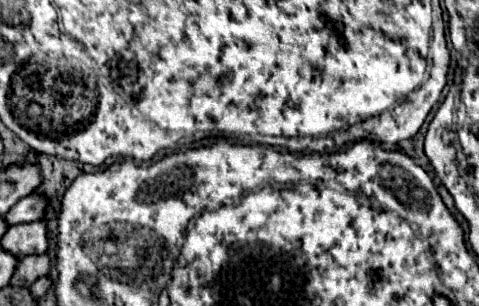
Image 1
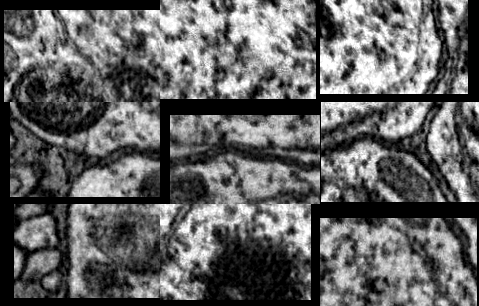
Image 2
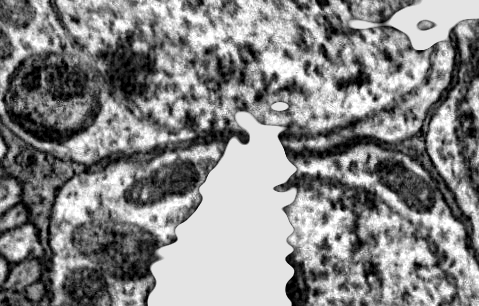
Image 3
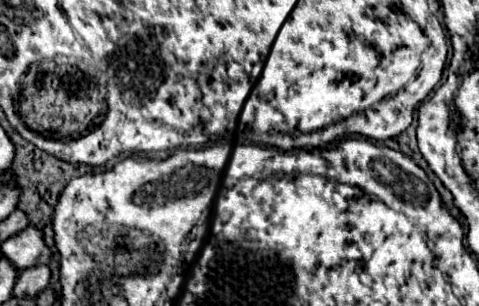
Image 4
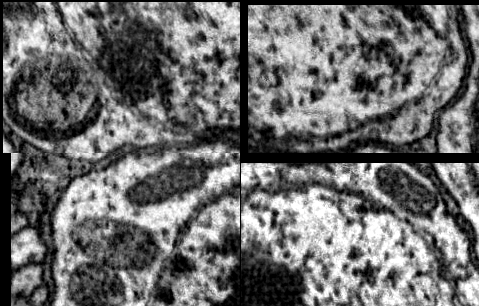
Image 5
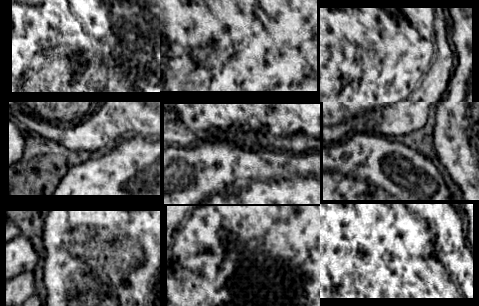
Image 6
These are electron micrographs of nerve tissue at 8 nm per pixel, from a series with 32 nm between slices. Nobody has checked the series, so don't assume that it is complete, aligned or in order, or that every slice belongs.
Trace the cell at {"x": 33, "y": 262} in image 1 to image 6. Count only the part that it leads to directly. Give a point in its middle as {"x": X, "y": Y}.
{"x": 16, "y": 293}

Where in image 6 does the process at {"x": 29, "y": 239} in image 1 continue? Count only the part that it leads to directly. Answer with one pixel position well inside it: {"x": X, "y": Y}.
{"x": 17, "y": 257}

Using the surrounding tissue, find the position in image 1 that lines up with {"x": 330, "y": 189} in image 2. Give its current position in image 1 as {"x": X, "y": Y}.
{"x": 329, "y": 192}

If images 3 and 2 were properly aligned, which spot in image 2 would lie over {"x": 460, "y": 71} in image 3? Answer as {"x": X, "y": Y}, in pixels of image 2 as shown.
{"x": 449, "y": 62}

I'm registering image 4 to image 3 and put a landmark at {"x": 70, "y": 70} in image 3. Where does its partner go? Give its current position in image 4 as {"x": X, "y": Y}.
{"x": 79, "y": 73}

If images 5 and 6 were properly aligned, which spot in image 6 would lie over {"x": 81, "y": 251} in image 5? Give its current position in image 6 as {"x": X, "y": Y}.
{"x": 77, "y": 258}

